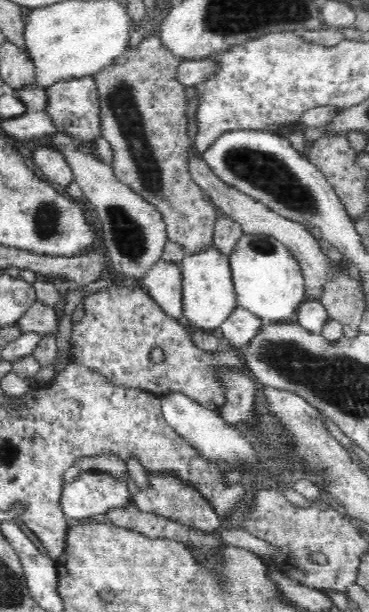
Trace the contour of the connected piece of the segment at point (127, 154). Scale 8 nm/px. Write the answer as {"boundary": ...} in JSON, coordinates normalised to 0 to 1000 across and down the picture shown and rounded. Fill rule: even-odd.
{"boundary":[[[425,56],[409,57],[366,75],[341,80],[276,116],[249,123],[268,152],[274,222],[306,245],[312,289],[374,315],[396,330],[423,338],[455,376],[453,392],[485,399],[509,417],[542,412],[572,400],[583,363],[596,355],[575,328],[553,327],[553,314],[520,297],[501,252],[526,237],[504,221],[504,154],[480,131],[482,108],[496,95],[442,72]]]}

